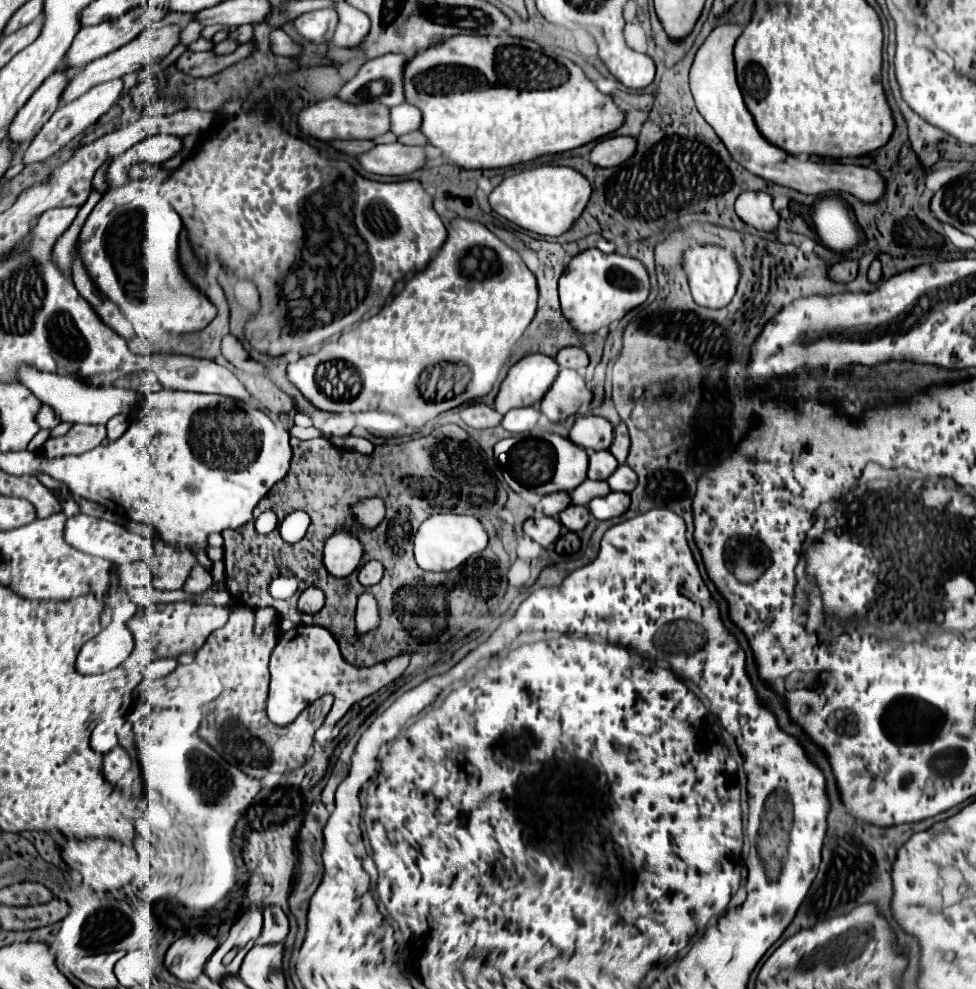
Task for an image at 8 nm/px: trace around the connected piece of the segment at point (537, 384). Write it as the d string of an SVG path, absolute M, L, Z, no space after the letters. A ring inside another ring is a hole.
M544 354L524 356L514 364L496 394L496 412L506 414L512 408L532 406L542 400L554 378L558 376L558 364Z

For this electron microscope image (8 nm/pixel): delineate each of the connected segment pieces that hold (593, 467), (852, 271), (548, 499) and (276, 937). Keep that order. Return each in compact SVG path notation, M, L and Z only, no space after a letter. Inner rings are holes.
M596 450L590 452L590 466L588 466L588 478L590 480L606 480L614 470L618 462L608 450Z
M842 260L830 268L830 278L836 282L850 282L858 274L858 260Z
M554 492L554 494L544 496L544 498L534 506L534 510L540 512L540 514L546 514L546 516L556 516L556 514L562 512L568 504L570 504L570 494L568 494L568 492Z
M268 906L264 910L264 926L258 944L278 944L288 934L288 918L280 906Z

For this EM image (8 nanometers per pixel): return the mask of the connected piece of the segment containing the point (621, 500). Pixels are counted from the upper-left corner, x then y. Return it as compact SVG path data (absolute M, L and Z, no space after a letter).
M610 492L608 496L600 496L590 500L588 510L596 520L608 520L622 516L630 506L630 496L626 492Z

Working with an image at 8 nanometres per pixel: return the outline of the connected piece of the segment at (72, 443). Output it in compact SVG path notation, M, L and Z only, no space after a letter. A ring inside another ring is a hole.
M76 424L68 434L60 438L50 438L44 444L46 456L66 456L66 454L82 454L88 452L106 440L106 426L88 426Z

